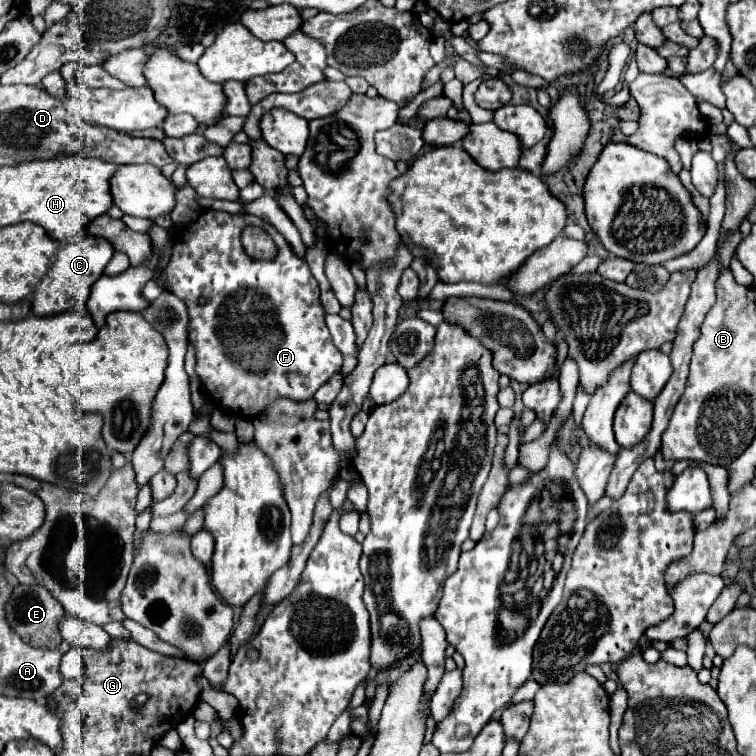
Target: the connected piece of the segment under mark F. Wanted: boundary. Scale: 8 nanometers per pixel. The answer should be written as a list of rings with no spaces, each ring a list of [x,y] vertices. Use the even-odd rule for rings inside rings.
[[[203,210],[199,214],[199,218],[187,226],[183,226],[175,238],[175,244],[173,244],[173,252],[171,252],[171,258],[169,258],[169,264],[165,266],[165,278],[167,278],[167,290],[173,292],[177,298],[181,298],[187,306],[187,314],[189,314],[189,324],[187,324],[187,330],[189,330],[189,340],[193,342],[195,350],[197,350],[197,374],[201,376],[201,384],[203,384],[203,390],[221,406],[221,408],[227,408],[235,414],[241,414],[245,418],[255,418],[255,414],[259,414],[259,410],[263,410],[263,406],[267,406],[267,402],[273,402],[275,398],[295,398],[295,400],[307,400],[307,398],[313,398],[313,394],[319,390],[321,384],[325,384],[335,372],[341,370],[341,364],[343,364],[343,356],[339,354],[337,346],[331,342],[331,334],[327,334],[327,326],[323,322],[323,306],[321,306],[321,300],[319,300],[319,284],[317,280],[313,278],[309,266],[305,260],[301,260],[291,244],[277,232],[277,228],[273,224],[269,224],[267,220],[263,218],[255,218],[251,214],[229,214],[229,212],[217,212],[217,210]],[[245,226],[261,226],[265,232],[269,232],[269,236],[277,242],[279,246],[279,254],[277,258],[273,260],[255,260],[255,258],[249,258],[245,252],[243,252],[243,246],[241,246],[241,230]],[[201,296],[207,296],[209,302],[207,304],[199,304],[197,300]]]

